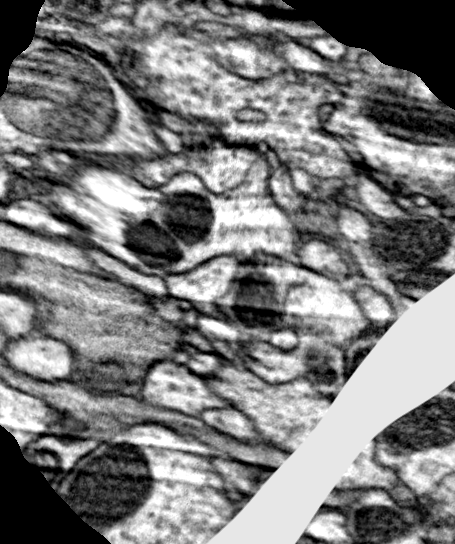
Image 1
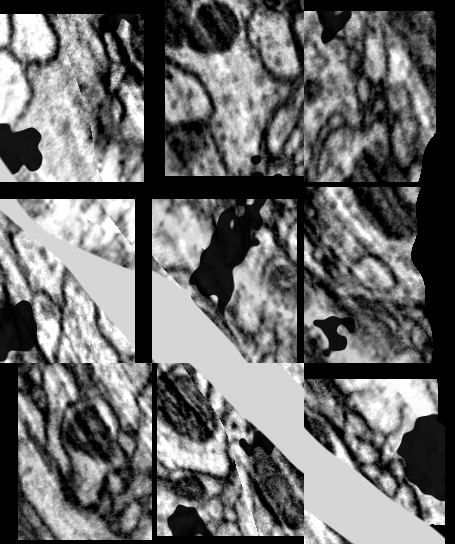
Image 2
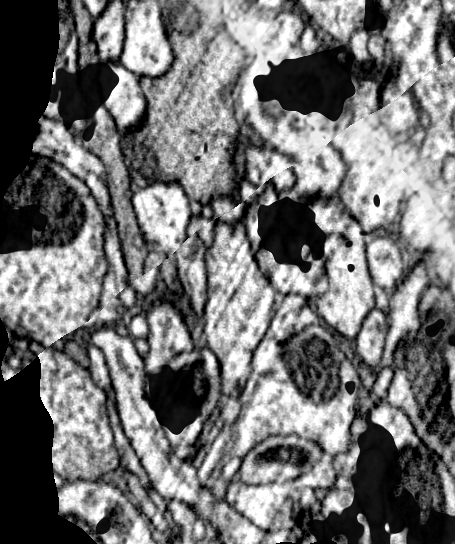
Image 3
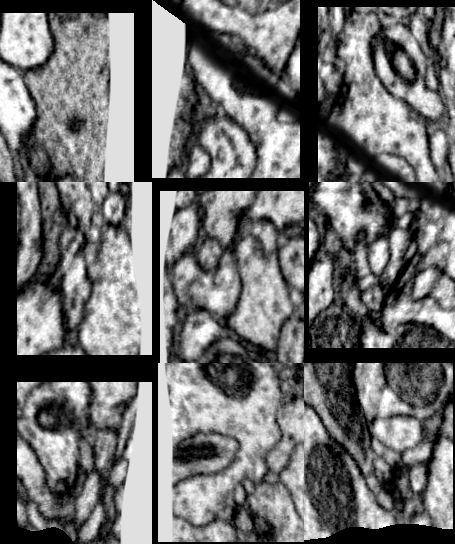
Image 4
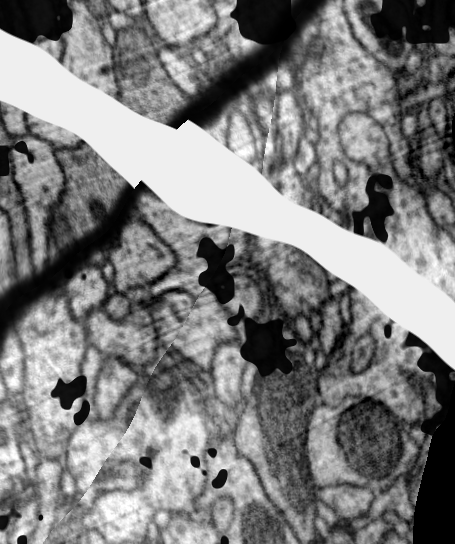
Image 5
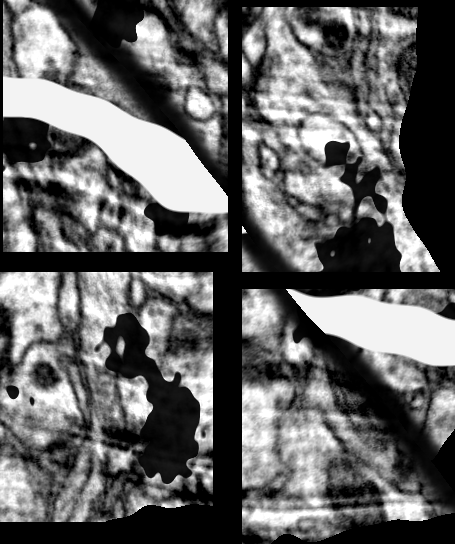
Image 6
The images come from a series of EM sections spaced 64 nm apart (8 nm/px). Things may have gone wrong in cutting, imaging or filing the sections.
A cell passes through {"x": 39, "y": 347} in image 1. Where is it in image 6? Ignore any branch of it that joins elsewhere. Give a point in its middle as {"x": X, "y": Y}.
{"x": 45, "y": 57}

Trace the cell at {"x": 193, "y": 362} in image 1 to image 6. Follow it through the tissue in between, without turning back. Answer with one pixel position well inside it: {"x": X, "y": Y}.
{"x": 111, "y": 214}

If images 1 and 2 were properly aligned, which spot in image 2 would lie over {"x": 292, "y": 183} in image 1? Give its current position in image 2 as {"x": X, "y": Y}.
{"x": 287, "y": 139}

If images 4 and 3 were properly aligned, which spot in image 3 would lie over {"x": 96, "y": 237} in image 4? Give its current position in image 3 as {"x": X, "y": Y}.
{"x": 211, "y": 242}

